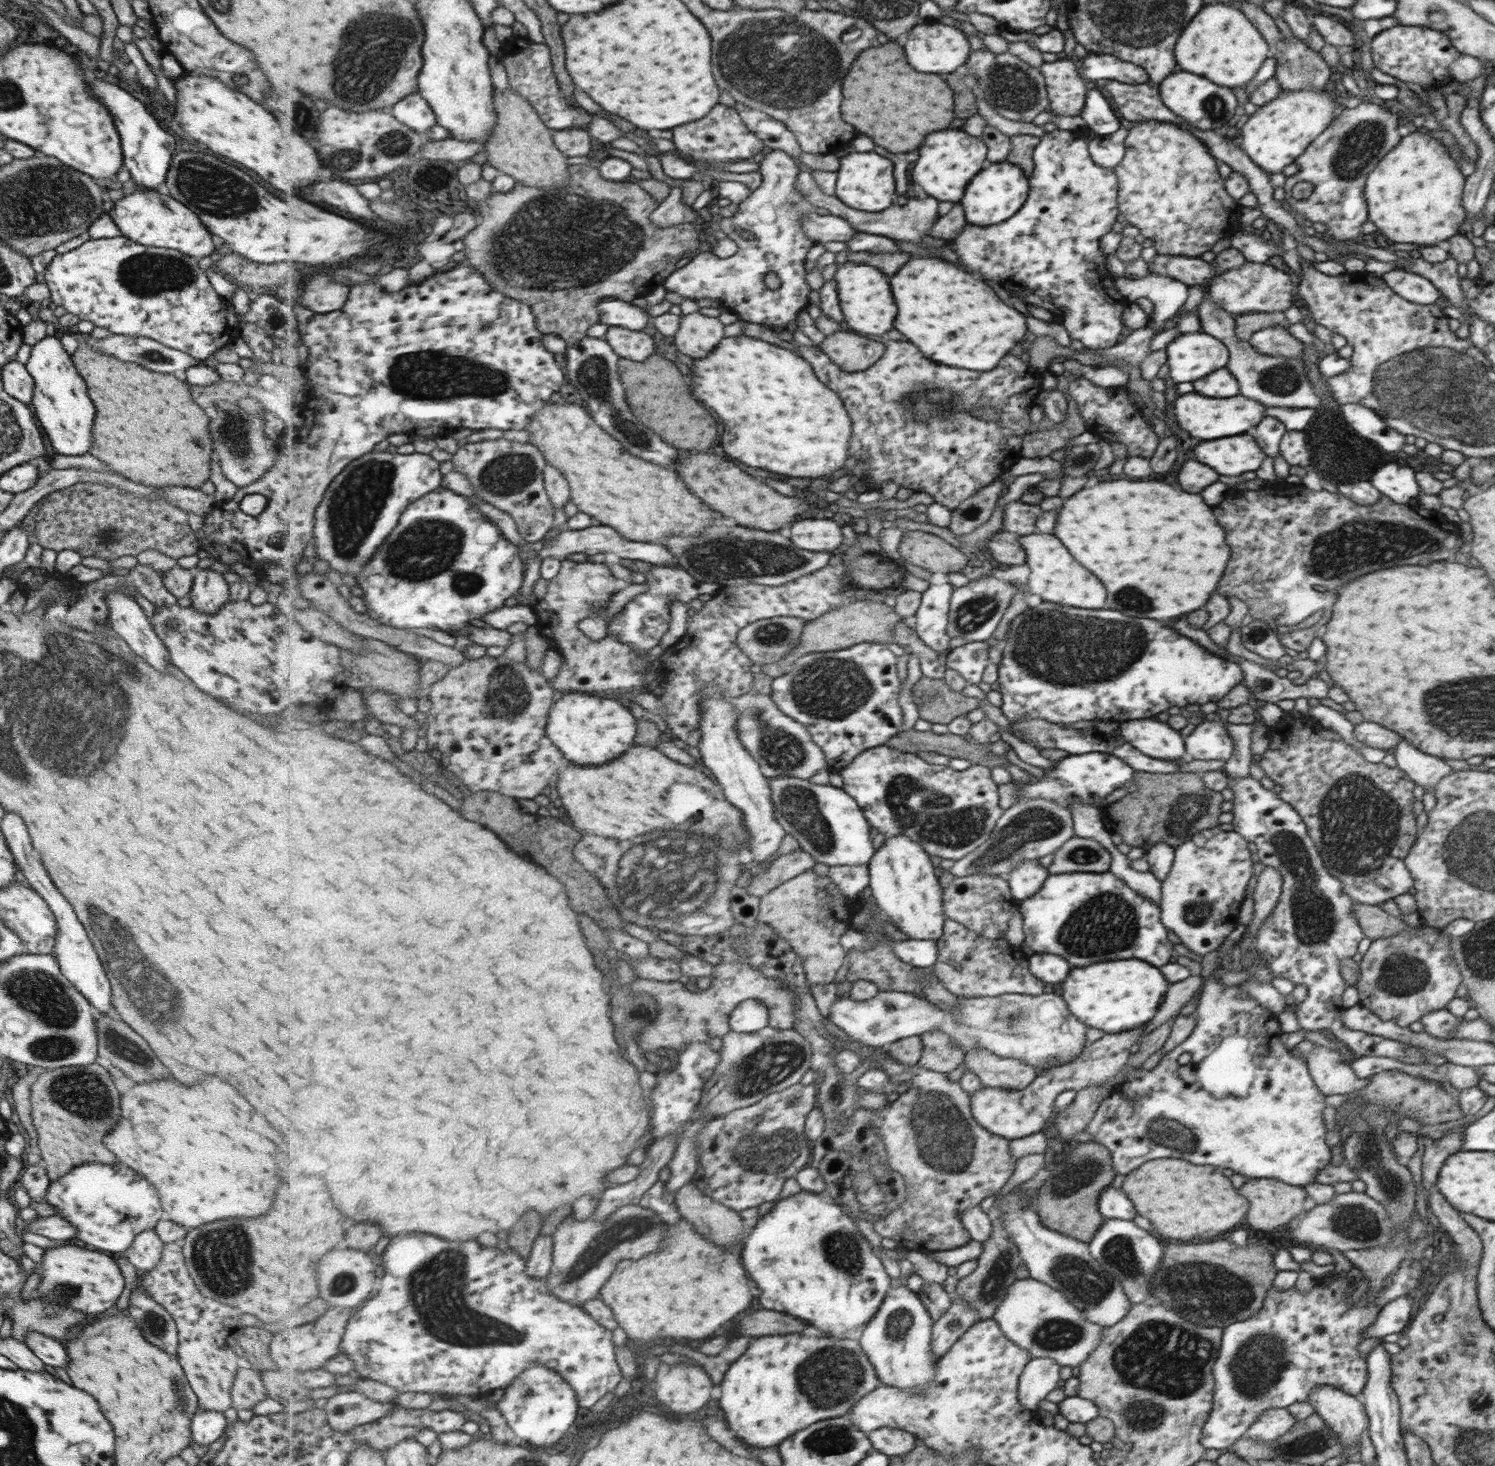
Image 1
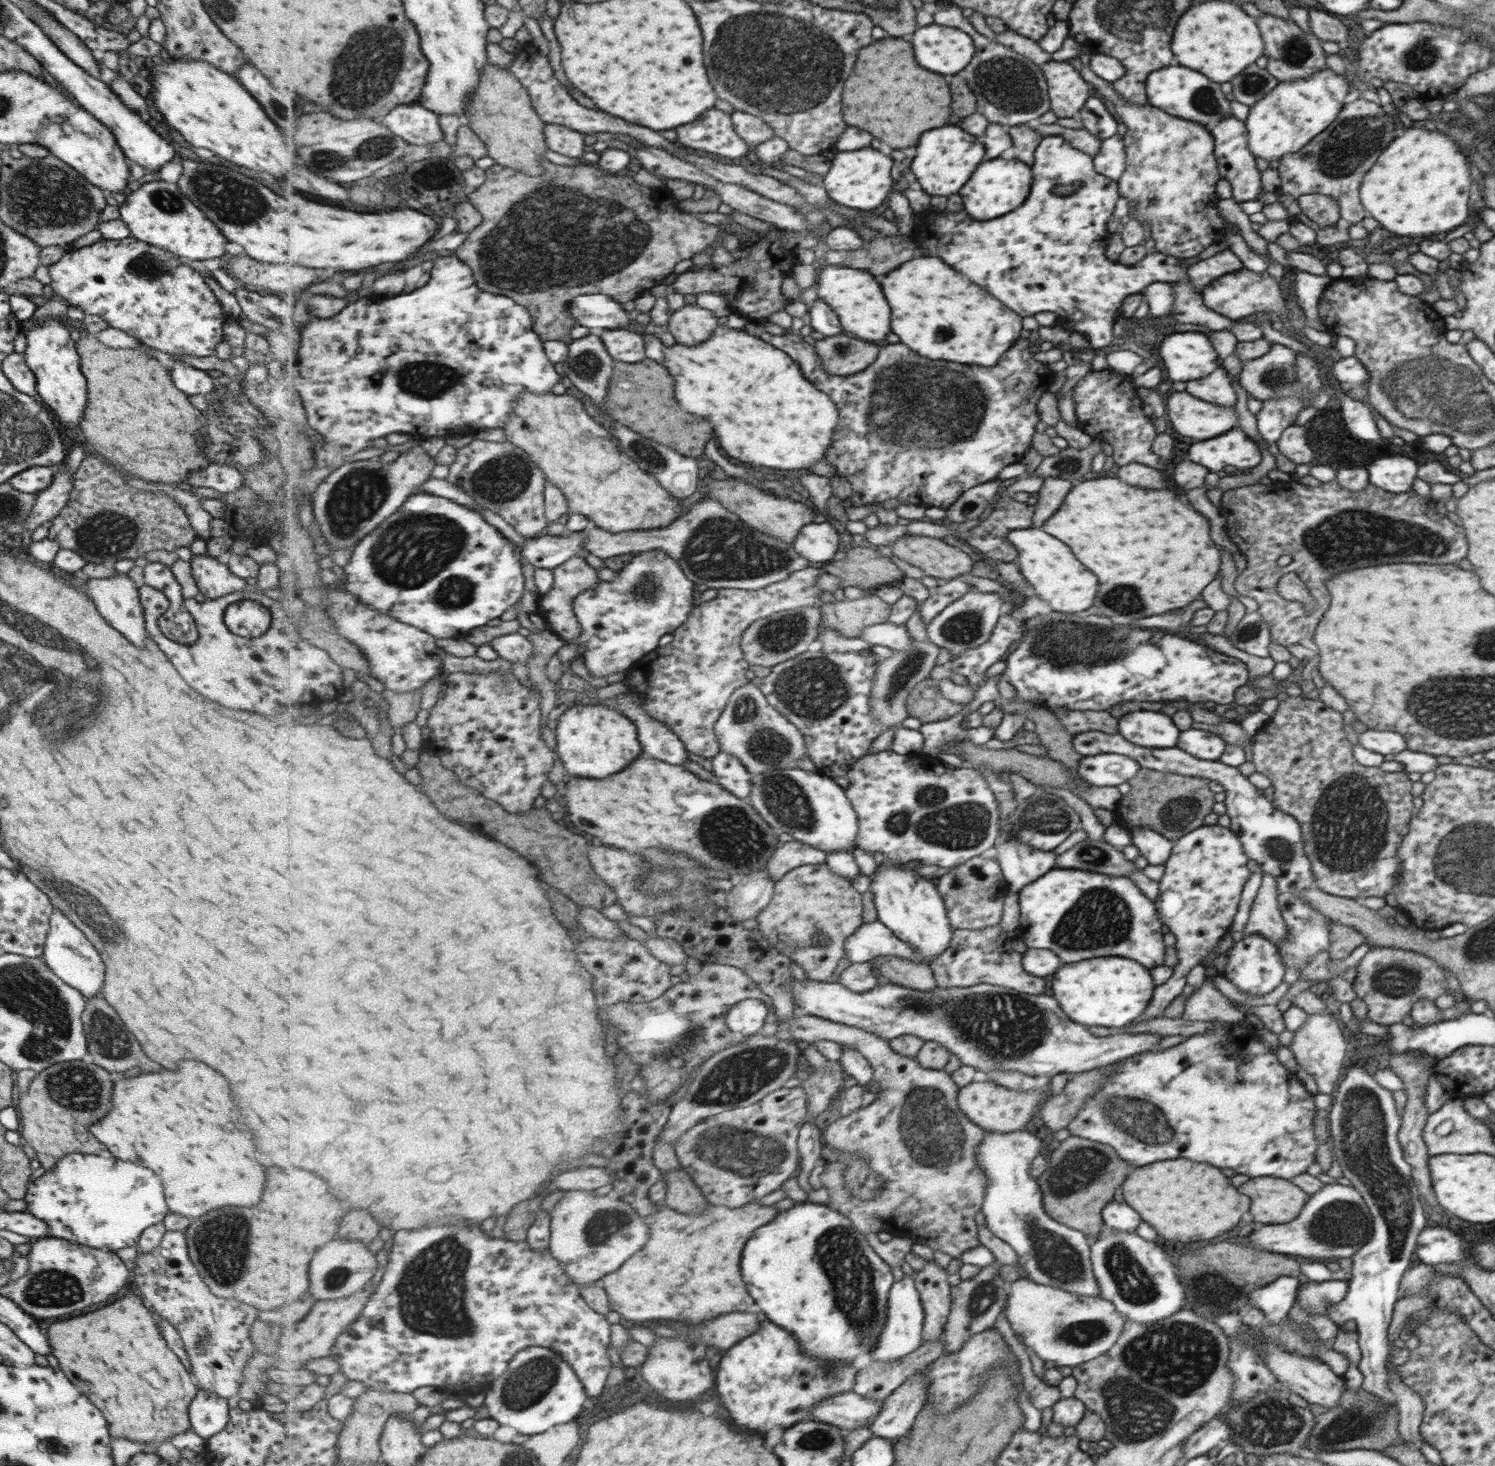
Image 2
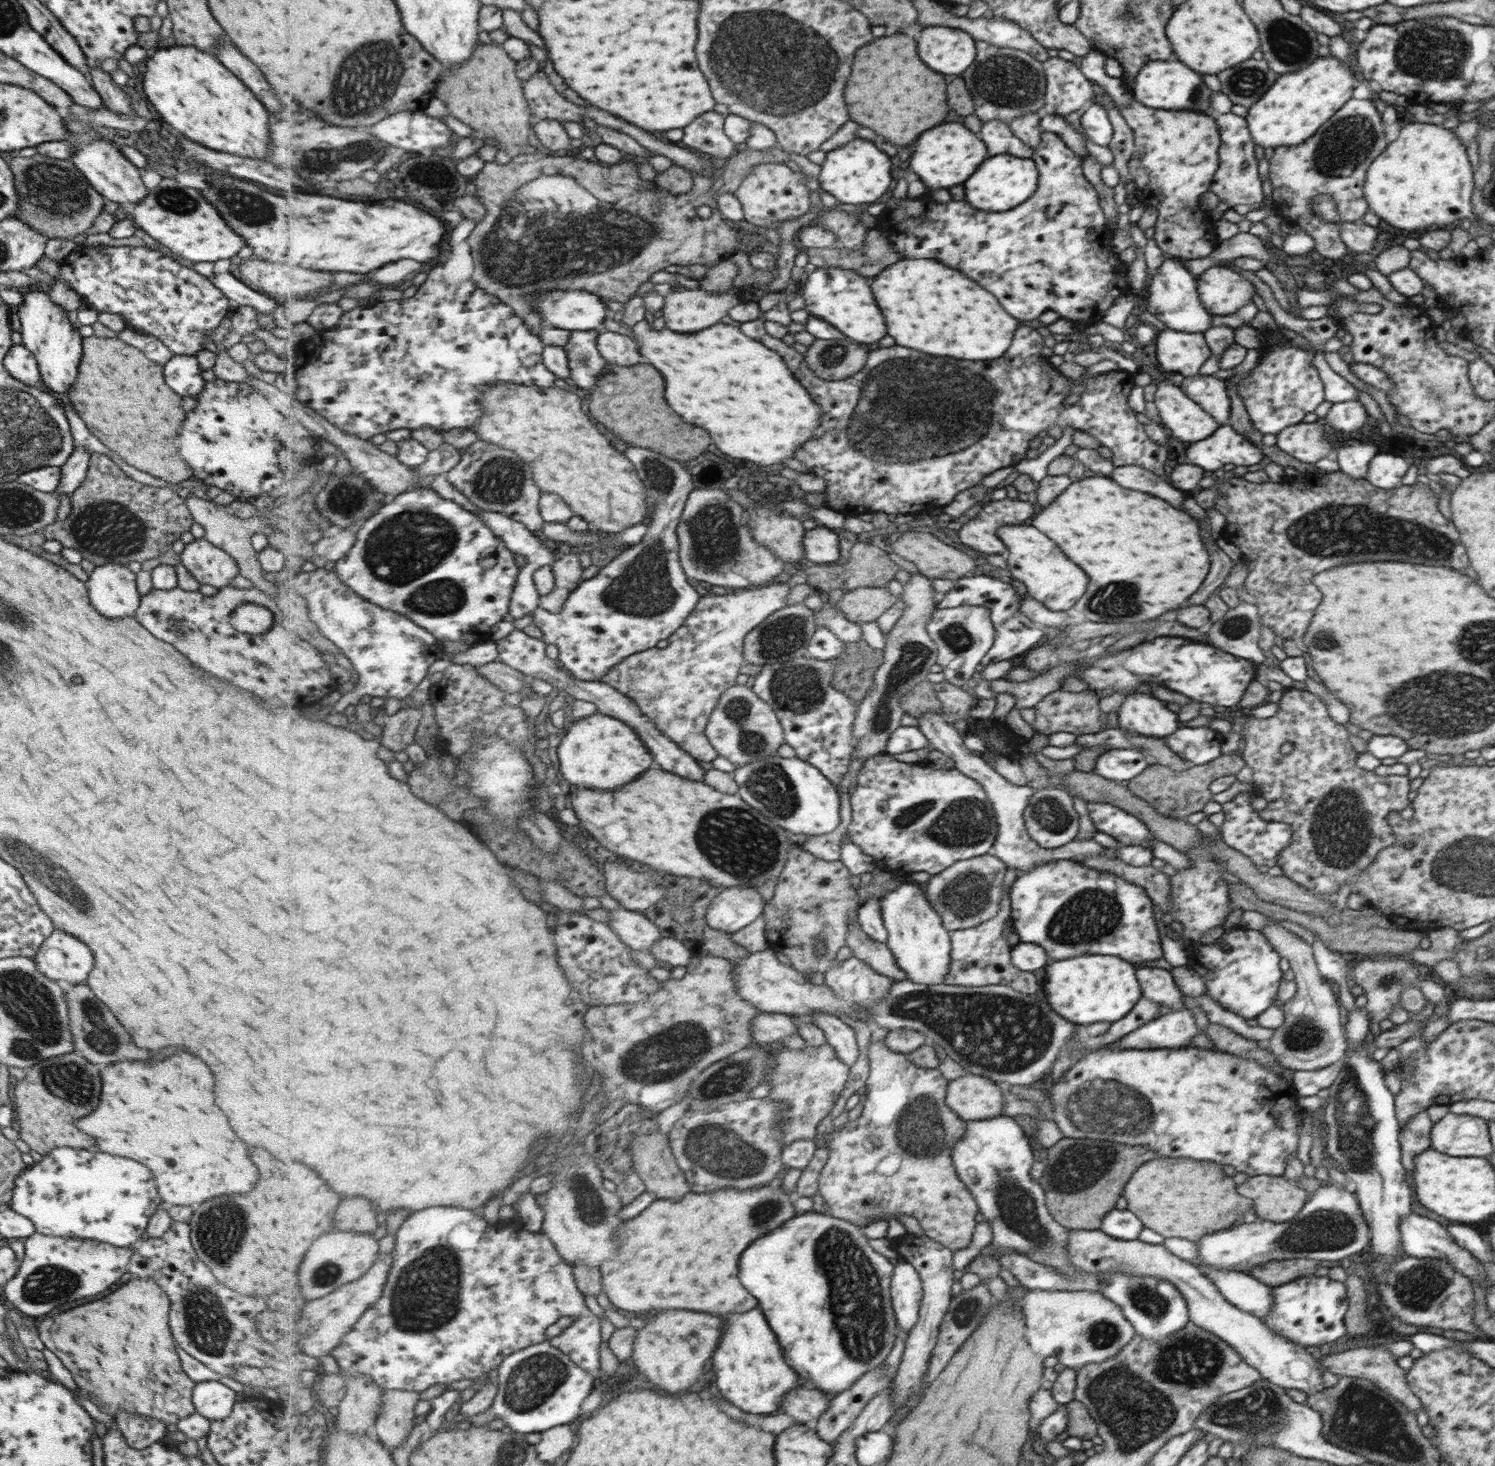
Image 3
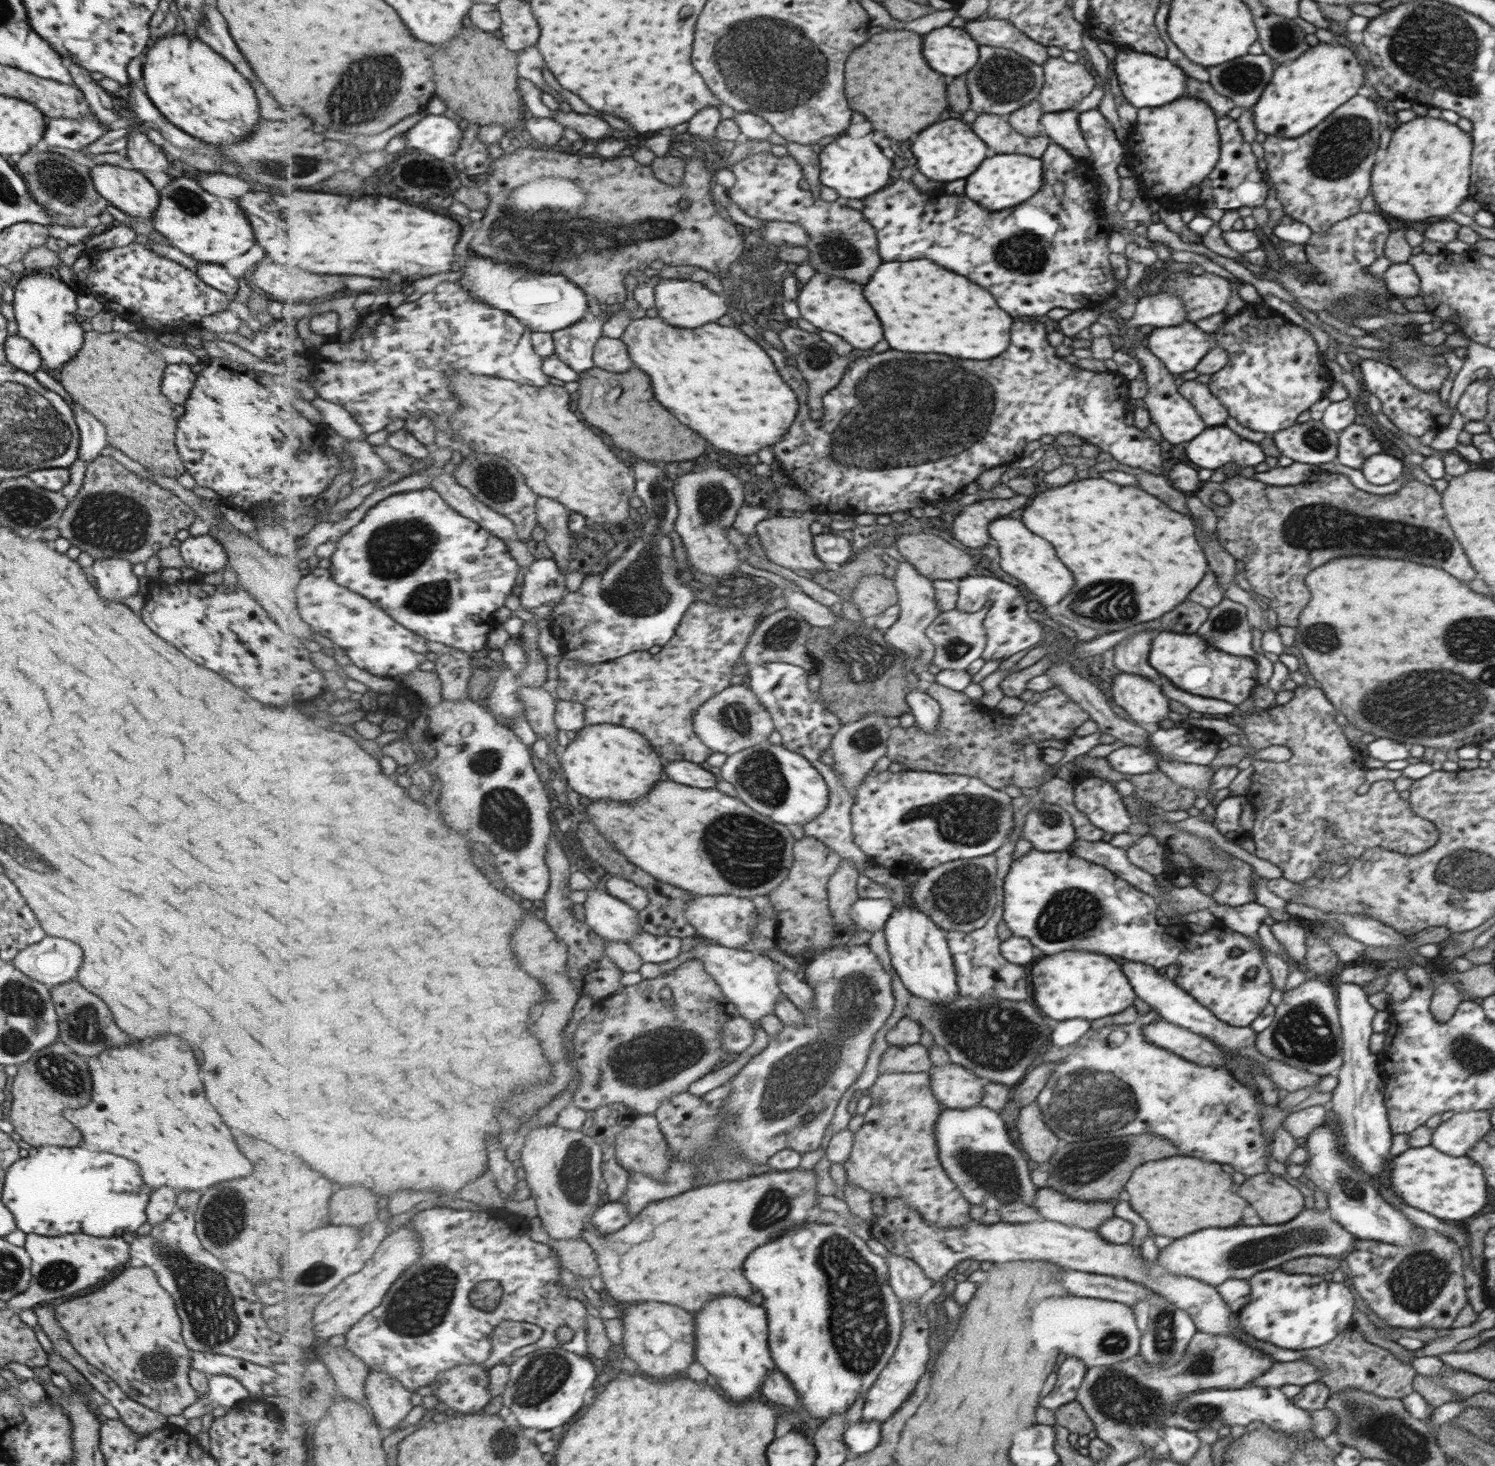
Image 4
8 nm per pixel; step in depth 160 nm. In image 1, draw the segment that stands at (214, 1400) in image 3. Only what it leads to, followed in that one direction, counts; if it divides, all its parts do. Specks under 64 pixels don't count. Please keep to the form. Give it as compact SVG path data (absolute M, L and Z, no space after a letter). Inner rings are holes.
M196 1410L194 1416L191 1416L190 1440L194 1442L193 1444L209 1446L224 1434L225 1424L225 1418L221 1412Z

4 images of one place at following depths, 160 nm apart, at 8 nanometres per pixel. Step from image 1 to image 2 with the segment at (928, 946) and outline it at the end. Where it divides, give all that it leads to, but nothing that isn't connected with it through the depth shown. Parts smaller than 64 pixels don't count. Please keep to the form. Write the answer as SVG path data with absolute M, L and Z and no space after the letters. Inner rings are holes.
M880 921L864 924L847 939L846 956L853 963L873 961L876 956L893 955L922 962L911 945L901 941Z

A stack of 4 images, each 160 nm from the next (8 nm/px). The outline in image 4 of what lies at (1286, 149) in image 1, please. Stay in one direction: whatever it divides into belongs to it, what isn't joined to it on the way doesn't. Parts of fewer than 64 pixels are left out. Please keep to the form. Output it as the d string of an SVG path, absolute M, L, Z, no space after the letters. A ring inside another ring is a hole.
M1319 44L1310 46L1303 54L1300 54L1291 62L1274 66L1270 82L1265 85L1261 96L1253 105L1253 124L1259 132L1265 135L1281 136L1283 138L1295 138L1305 135L1313 126L1317 126L1325 116L1329 116L1337 106L1347 102L1351 96L1357 94L1357 90L1363 84L1363 68L1357 64L1353 52L1345 46L1331 46L1331 44Z

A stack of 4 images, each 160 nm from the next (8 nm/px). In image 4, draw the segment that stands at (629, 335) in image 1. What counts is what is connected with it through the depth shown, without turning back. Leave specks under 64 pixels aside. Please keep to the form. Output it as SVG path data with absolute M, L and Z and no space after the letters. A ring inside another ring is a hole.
M603 336L597 343L594 359L596 366L609 372L627 372L633 368L628 345L620 338Z

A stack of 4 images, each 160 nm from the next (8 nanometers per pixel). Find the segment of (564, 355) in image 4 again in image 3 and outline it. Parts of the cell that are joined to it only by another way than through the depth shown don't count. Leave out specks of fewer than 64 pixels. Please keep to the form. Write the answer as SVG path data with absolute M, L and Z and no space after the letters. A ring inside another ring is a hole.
M601 330L571 331L569 342L565 344L572 380L578 390L595 387L597 378L605 372L609 362L601 356L598 339Z

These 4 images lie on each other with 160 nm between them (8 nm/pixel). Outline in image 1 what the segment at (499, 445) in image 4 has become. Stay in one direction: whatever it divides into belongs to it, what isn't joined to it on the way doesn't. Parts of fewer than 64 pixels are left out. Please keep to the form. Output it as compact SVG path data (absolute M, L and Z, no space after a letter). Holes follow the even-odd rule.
M548 402L529 424L530 444L537 446L545 454L547 464L559 469L569 480L571 502L579 512L590 514L598 524L613 526L625 538L635 538L643 542L655 542L671 536L699 536L701 530L715 522L713 510L697 498L689 486L667 468L651 464L643 458L627 454L623 444L617 442L609 432L605 432L585 407L575 403L557 404Z

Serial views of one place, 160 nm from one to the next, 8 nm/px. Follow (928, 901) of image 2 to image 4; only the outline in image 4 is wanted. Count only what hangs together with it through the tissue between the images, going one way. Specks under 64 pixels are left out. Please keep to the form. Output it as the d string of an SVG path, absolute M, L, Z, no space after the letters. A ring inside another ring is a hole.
M903 904L895 910L884 928L891 964L906 990L933 1004L949 1004L956 997L959 986L952 958L949 954L948 932L933 922L916 906Z

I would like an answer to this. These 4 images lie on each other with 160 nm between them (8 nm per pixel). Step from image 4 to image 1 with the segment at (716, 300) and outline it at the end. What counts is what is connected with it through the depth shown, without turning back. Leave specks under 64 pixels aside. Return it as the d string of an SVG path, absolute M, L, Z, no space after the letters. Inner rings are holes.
M698 311L682 315L679 330L674 336L676 348L691 358L705 358L725 338L726 326L717 317Z

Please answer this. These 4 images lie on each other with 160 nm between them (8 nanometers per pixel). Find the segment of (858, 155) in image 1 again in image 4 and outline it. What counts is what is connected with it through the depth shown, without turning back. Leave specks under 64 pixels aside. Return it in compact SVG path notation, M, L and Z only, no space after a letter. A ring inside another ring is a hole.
M867 134L863 138L841 135L820 148L819 153L822 168L821 184L833 188L841 200L848 198L863 200L865 197L875 195L891 182L893 160L889 160L879 146L875 148L873 134Z

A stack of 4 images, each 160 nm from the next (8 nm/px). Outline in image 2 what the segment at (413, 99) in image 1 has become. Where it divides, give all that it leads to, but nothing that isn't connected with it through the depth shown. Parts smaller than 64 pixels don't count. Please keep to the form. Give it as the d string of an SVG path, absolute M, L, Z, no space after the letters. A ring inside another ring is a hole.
M418 103L403 104L381 119L394 137L410 146L423 146L441 142L445 135L440 125L440 115Z

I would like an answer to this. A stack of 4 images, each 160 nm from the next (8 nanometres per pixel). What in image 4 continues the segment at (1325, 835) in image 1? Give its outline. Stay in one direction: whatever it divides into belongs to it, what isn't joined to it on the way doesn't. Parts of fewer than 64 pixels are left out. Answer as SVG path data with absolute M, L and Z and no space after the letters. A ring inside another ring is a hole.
M1303 684L1297 686L1286 704L1254 710L1253 714L1243 716L1241 732L1250 747L1261 750L1267 746L1287 746L1291 751L1290 758L1283 762L1253 759L1246 751L1253 773L1244 802L1255 808L1256 815L1249 832L1255 846L1254 854L1275 864L1282 877L1294 883L1311 877L1313 869L1321 862L1330 862L1334 867L1340 864L1351 866L1353 860L1373 847L1389 848L1403 855L1416 855L1427 851L1439 838L1439 830L1432 821L1422 819L1409 810L1408 800L1399 798L1391 786L1391 780L1371 784L1365 782L1365 756L1357 754L1343 738L1341 726L1334 721L1335 714L1335 706L1321 688Z

